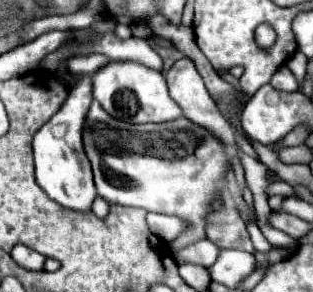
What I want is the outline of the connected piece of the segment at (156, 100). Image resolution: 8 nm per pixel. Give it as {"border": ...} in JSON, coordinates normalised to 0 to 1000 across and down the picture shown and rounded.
{"border":[[[355,209],[291,257],[297,332],[374,408],[412,421],[527,421],[578,401],[578,366],[540,332],[527,264],[438,209]]]}

